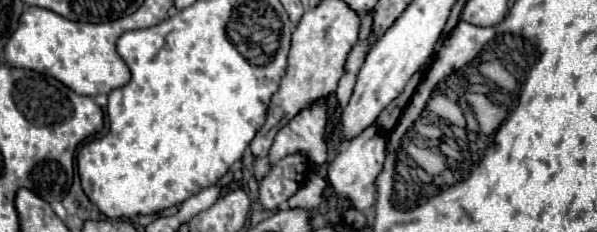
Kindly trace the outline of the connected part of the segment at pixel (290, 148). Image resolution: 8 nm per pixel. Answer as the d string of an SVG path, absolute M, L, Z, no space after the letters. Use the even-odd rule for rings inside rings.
M320 100L316 102L316 106L312 106L312 110L304 110L304 114L292 118L292 122L288 122L288 126L284 126L276 134L274 144L268 152L270 164L276 164L284 156L296 152L308 154L316 166L326 162L328 150L324 142L324 126L326 126L326 108L324 100Z

